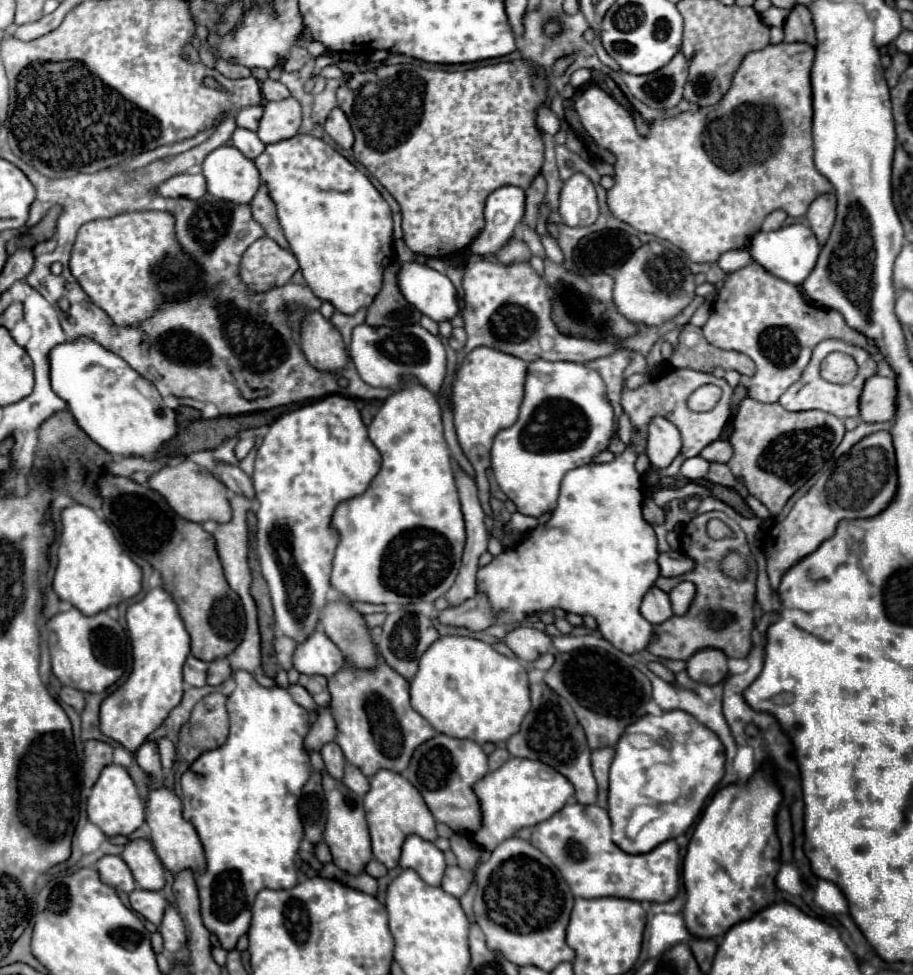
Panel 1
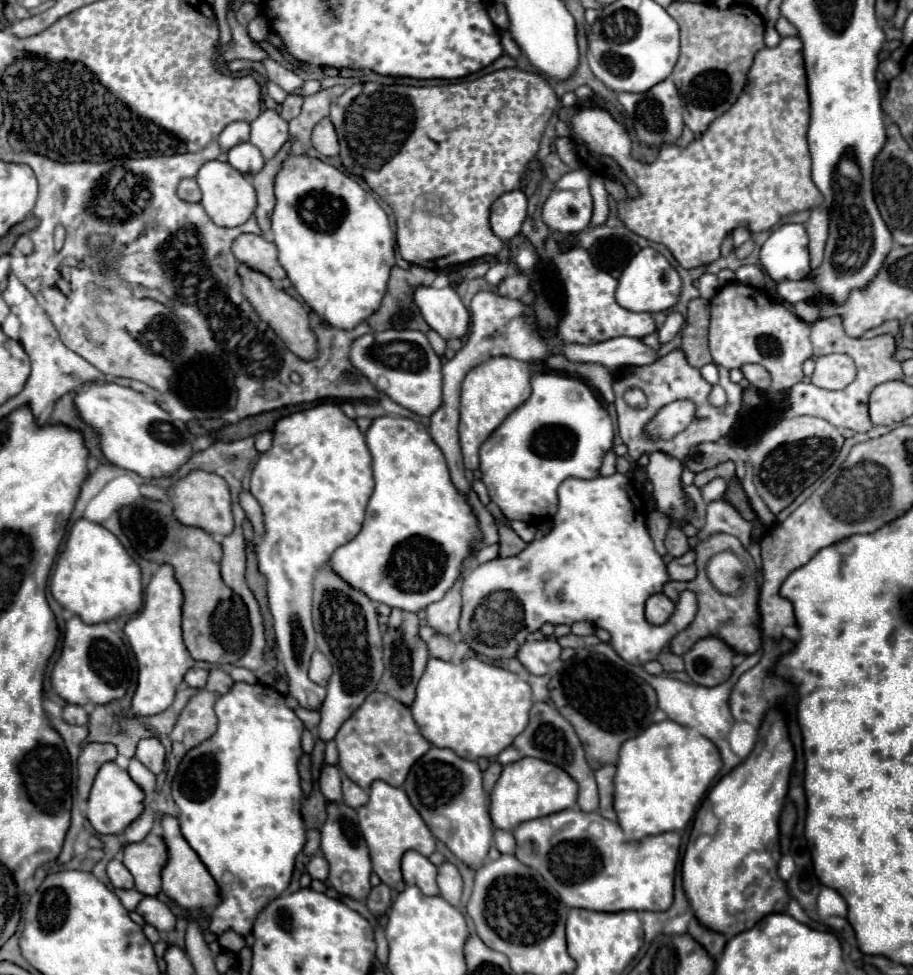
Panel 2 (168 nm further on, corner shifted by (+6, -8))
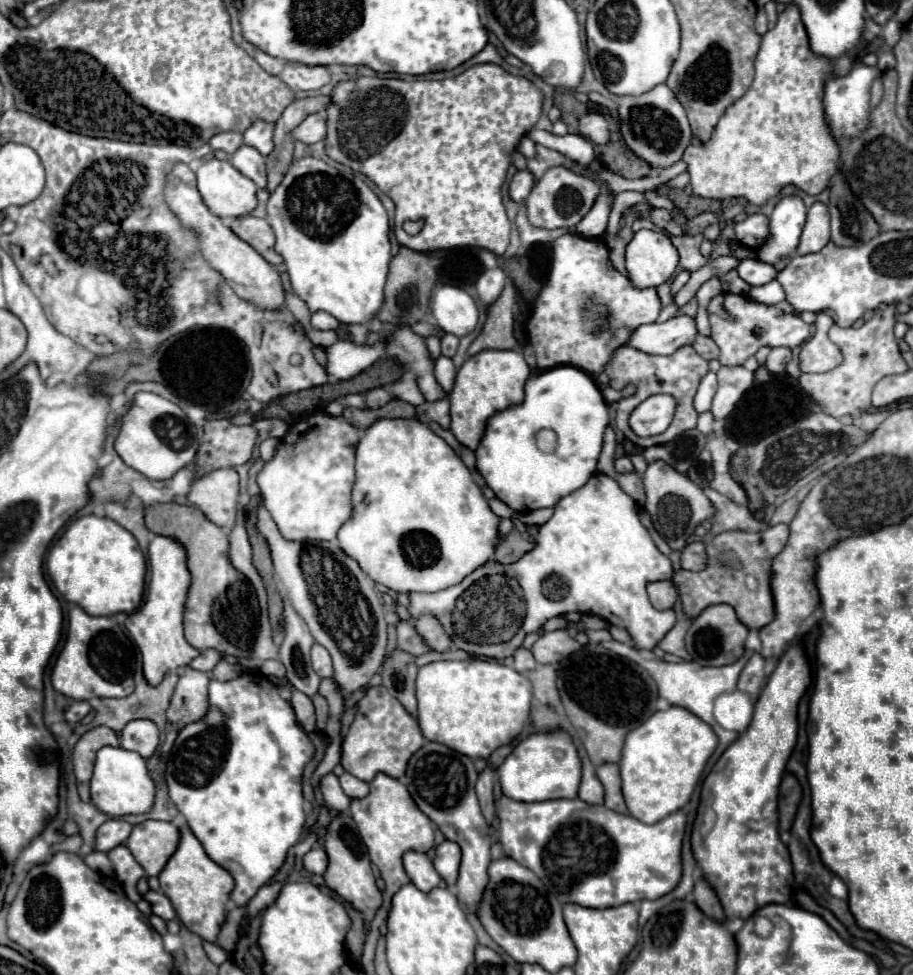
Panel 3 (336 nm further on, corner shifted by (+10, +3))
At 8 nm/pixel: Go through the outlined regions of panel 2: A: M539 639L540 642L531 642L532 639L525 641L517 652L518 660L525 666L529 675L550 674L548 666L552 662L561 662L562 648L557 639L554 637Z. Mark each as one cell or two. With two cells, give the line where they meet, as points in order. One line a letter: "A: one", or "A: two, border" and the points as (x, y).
A: one

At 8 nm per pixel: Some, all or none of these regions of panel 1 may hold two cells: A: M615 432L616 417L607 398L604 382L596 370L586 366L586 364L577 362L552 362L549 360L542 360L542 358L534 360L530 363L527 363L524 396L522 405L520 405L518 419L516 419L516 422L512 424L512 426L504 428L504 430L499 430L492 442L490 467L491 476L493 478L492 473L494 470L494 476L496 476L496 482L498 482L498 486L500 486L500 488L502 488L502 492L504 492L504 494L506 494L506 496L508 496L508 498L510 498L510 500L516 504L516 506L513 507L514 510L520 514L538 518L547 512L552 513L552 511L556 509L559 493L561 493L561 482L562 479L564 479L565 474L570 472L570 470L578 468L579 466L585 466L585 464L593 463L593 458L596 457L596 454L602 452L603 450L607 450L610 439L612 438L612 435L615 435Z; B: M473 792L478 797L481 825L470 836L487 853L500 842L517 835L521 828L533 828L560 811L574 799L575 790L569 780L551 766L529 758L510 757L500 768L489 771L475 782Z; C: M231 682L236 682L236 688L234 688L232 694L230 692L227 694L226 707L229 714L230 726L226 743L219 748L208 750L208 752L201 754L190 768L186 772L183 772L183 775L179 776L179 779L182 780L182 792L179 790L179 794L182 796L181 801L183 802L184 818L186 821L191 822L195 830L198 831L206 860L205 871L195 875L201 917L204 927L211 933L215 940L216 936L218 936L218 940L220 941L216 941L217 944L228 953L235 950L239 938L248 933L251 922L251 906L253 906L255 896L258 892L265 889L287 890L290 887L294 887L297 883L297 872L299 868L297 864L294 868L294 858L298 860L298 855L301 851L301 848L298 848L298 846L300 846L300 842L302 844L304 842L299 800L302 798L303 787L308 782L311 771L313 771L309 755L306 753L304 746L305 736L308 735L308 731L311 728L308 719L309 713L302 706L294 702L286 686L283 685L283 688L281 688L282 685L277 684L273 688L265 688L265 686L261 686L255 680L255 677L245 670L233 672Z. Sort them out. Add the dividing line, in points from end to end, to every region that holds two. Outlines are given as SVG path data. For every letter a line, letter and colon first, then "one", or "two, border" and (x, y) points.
A: one
B: one
C: one

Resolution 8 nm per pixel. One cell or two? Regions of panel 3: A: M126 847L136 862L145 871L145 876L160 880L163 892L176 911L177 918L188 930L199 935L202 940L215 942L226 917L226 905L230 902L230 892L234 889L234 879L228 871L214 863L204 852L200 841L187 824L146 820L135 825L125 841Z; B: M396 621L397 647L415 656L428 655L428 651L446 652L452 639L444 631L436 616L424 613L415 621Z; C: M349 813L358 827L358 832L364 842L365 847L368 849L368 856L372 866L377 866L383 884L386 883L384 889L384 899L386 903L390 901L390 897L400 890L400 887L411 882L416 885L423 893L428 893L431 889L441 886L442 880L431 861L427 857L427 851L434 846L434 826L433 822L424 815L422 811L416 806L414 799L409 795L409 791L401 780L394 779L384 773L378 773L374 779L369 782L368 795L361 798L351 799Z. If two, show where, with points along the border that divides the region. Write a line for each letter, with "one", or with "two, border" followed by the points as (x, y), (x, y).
A: two, border (179, 825), (179, 839), (176, 848), (157, 876)
B: two, border (414, 621), (415, 628), (431, 649)
C: two, border (426, 854), (420, 850), (410, 849), (402, 855), (402, 866), (410, 881)

